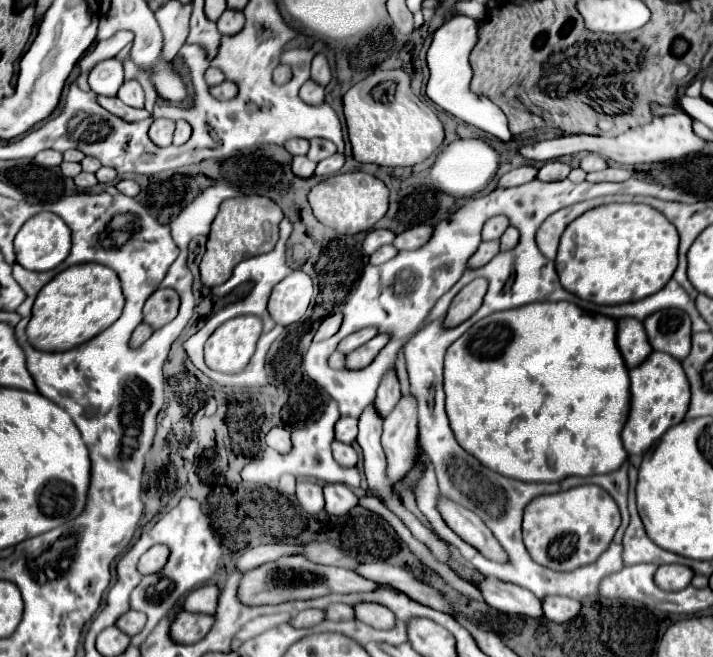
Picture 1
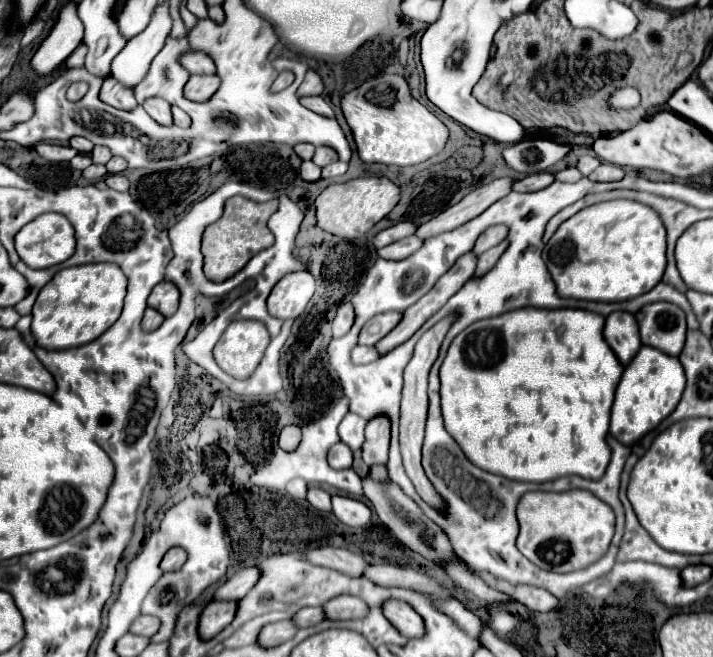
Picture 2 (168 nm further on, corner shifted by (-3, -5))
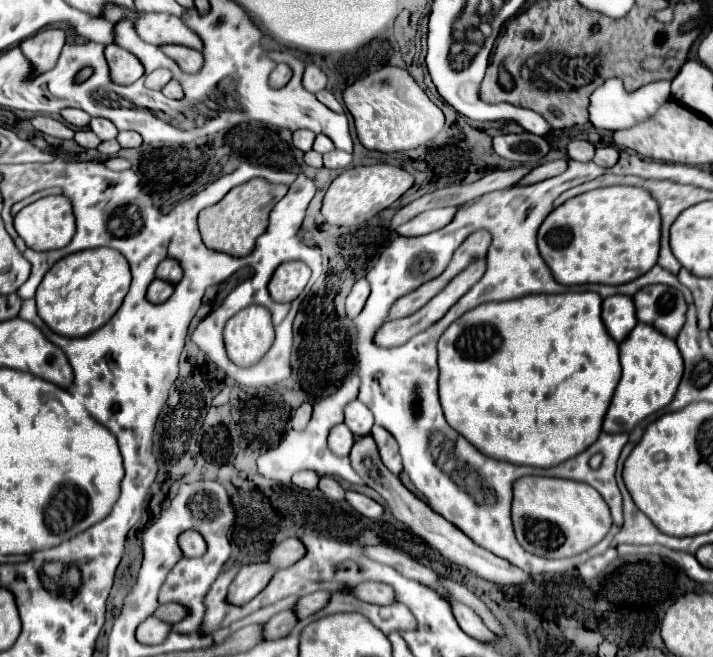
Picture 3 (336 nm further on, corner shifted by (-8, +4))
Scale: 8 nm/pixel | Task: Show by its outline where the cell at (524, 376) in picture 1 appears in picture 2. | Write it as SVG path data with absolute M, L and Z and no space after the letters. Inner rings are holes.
M529 306L529 308L505 312L495 318L473 322L469 328L465 328L463 332L459 332L455 336L455 340L451 342L447 356L441 364L441 370L439 370L441 412L443 412L443 420L445 420L445 430L455 438L455 442L461 446L465 456L475 466L479 466L491 474L499 474L499 476L505 476L511 480L523 480L523 482L547 482L547 480L555 480L561 476L571 476L571 474L579 474L589 480L603 476L603 472L607 468L607 460L609 460L609 448L605 442L609 426L607 424L603 426L603 420L609 420L611 404L615 398L615 388L623 374L623 366L619 364L619 360L615 360L615 354L611 352L611 348L607 348L607 342L603 340L603 320L605 318L601 314L589 312L589 310L571 310L571 308L545 310L545 308Z

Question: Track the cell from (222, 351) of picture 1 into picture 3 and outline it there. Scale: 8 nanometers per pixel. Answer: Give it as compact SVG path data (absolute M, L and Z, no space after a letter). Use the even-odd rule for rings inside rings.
M260 305L238 311L224 327L224 343L232 363L240 367L258 363L274 343L270 311Z

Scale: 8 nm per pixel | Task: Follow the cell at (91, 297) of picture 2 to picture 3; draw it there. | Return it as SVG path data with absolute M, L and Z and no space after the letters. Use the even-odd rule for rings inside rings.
M108 247L86 249L60 259L42 279L36 291L40 319L58 335L84 337L104 327L120 309L130 287L128 261Z

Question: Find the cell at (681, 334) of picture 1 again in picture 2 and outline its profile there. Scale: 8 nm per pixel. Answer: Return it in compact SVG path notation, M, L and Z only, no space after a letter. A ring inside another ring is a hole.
M671 302L645 304L637 314L641 342L669 356L679 356L685 344L685 312Z

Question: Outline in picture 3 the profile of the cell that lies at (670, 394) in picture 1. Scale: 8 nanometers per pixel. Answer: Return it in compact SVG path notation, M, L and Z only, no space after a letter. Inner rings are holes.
M638 323L628 339L620 343L620 363L622 379L604 419L602 429L606 433L630 433L642 419L666 407L678 389L680 375L684 373L684 361L676 341L660 335L660 331L644 323Z

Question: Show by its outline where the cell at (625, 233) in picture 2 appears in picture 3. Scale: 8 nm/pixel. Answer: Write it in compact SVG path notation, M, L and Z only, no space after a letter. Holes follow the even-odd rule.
M616 185L588 191L554 209L538 231L538 249L562 285L622 285L658 263L660 233L662 217L656 199L646 189Z

